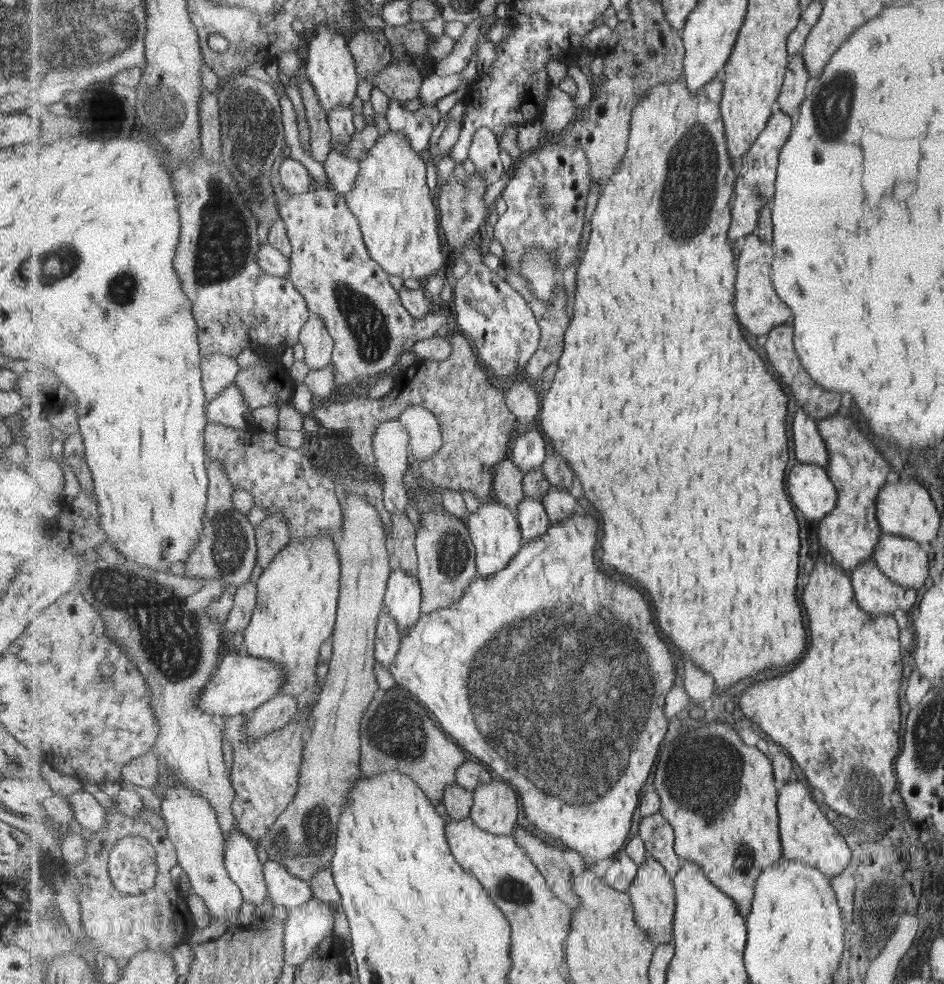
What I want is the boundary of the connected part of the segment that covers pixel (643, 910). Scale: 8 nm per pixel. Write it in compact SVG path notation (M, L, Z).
M650 855L645 864L638 866L638 873L628 893L632 898L636 924L646 931L646 934L656 945L674 941L674 915L676 912L676 892L674 879L657 858Z

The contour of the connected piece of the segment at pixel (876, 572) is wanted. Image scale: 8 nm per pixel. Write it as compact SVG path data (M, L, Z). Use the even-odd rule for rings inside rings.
M873 560L857 566L851 577L858 602L867 614L879 616L894 610L906 613L915 604L916 589L897 586Z

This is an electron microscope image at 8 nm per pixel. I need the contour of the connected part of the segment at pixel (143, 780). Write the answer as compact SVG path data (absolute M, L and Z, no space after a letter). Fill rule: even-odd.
M149 752L131 760L123 766L121 781L131 782L137 786L153 788L157 786L161 772L159 772L159 758L155 752Z

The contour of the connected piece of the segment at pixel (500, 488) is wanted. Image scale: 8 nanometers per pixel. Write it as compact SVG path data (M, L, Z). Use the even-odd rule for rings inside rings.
M512 460L498 464L497 476L494 476L494 495L513 510L518 516L519 506L524 496L524 473Z

